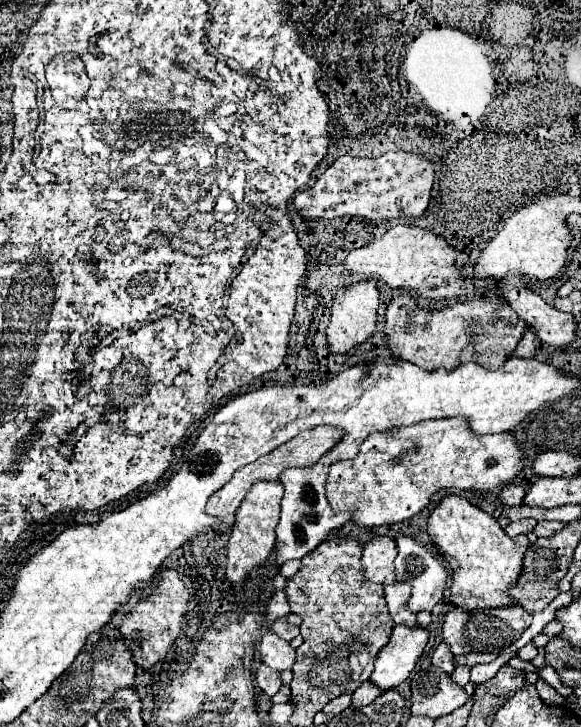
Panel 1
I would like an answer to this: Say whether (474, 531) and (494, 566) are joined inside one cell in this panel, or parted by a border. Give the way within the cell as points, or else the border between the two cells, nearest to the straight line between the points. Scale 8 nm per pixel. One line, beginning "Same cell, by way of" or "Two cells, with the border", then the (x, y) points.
Same cell, by way of (488, 538)

